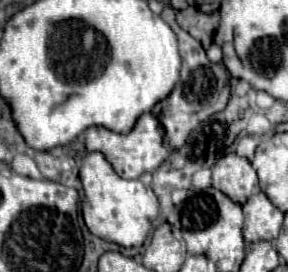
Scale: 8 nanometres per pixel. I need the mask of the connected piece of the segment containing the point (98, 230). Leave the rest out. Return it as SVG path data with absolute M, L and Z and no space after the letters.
M88 152L82 160L82 166L80 166L80 182L84 186L84 202L82 202L82 216L84 216L84 222L88 226L88 230L98 236L98 238L104 238L108 242L116 242L124 248L140 248L152 228L152 222L158 218L158 200L152 192L148 192L148 188L140 182L140 180L126 180L126 178L120 178L114 168L108 164L108 160L100 154L100 152Z

